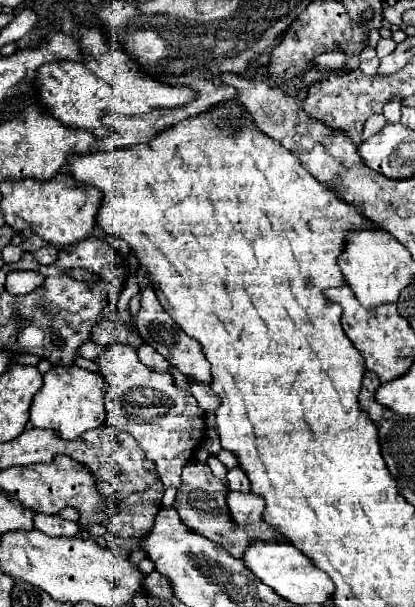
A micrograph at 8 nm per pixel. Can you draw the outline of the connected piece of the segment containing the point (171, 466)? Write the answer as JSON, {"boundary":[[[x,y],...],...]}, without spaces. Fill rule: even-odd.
{"boundary":[[[108,344],[104,348],[104,352],[95,359],[95,363],[100,370],[98,373],[102,374],[105,380],[104,409],[106,418],[103,425],[132,434],[138,440],[140,448],[146,452],[146,456],[156,462],[156,470],[160,474],[162,484],[166,488],[180,488],[182,466],[192,458],[192,454],[196,452],[198,444],[204,438],[204,428],[206,428],[204,410],[196,404],[196,400],[190,394],[186,394],[174,386],[174,380],[170,374],[160,374],[160,372],[154,372],[148,366],[144,366],[138,360],[138,354],[132,346]]]}

